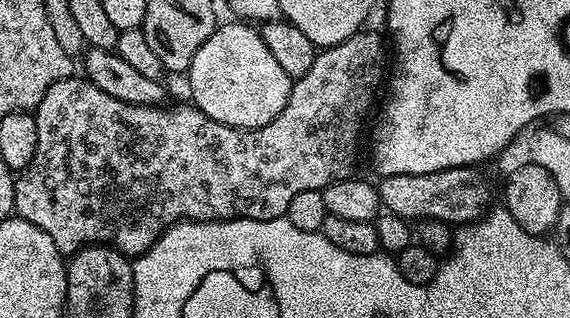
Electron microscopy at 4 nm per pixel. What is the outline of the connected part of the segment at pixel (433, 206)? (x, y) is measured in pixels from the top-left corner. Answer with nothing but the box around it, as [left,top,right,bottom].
[377,166,492,224]

